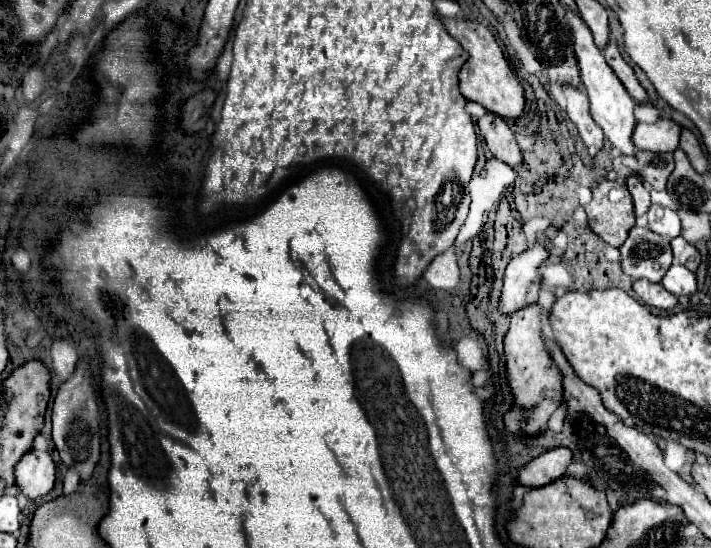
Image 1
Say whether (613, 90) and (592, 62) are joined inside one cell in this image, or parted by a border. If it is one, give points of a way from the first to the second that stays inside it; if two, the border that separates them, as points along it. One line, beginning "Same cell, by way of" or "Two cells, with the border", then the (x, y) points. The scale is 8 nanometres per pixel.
Same cell, by way of (597, 82)

